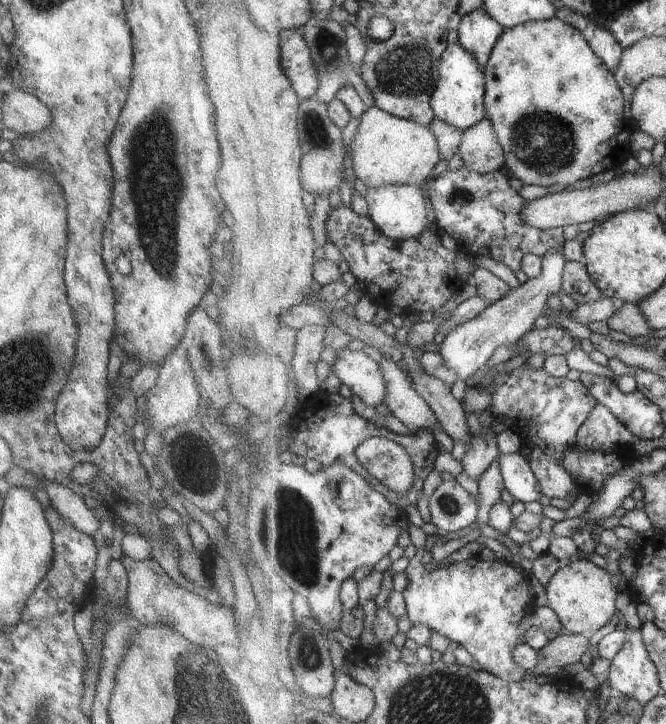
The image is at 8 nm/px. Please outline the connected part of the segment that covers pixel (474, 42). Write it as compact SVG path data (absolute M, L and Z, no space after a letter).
M484 7L462 17L457 28L459 42L477 57L484 70L505 29Z

